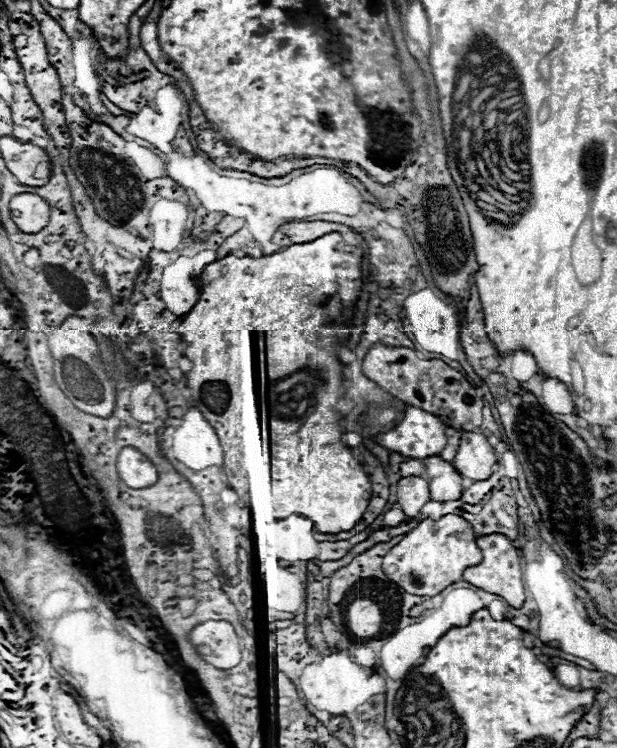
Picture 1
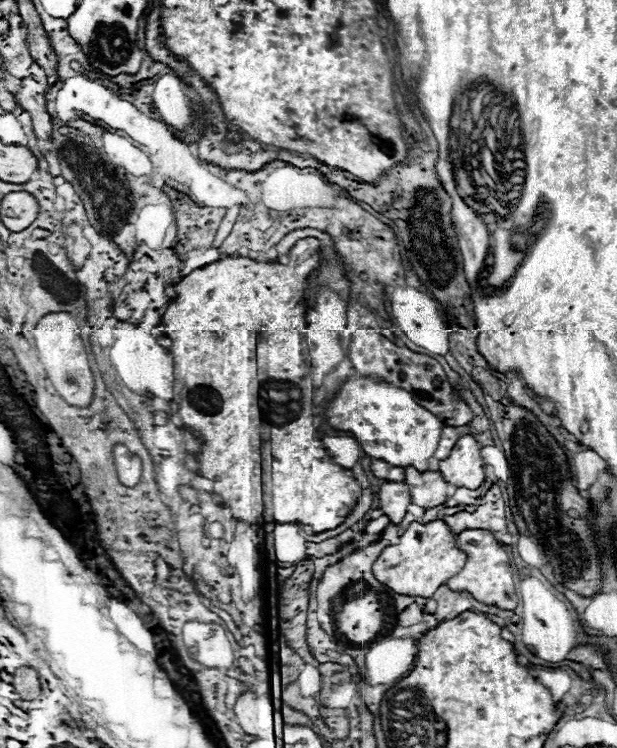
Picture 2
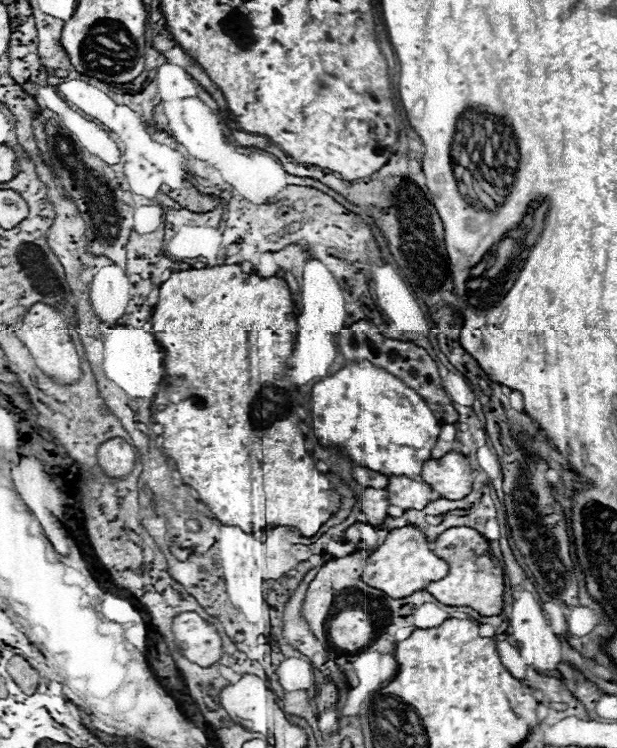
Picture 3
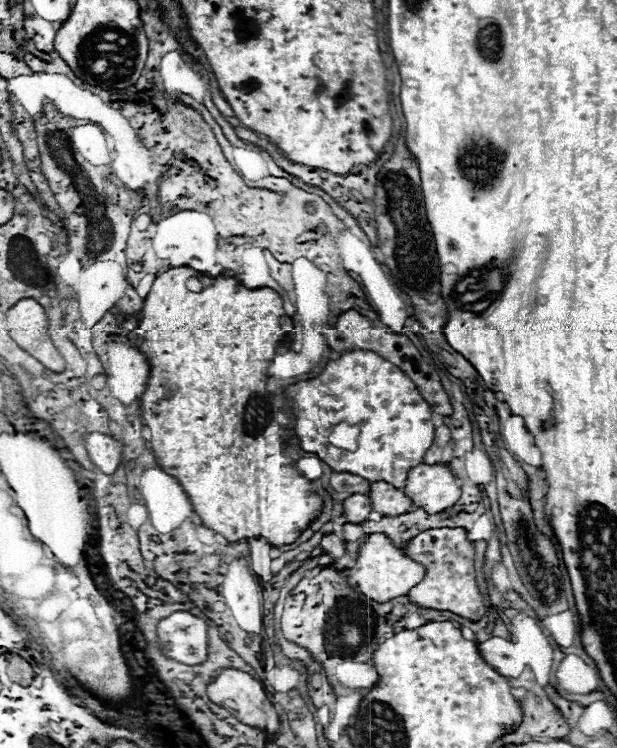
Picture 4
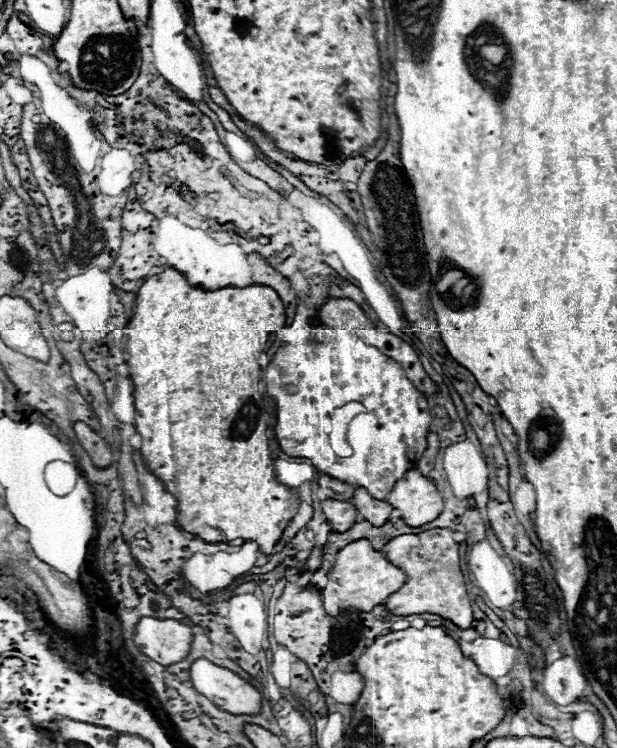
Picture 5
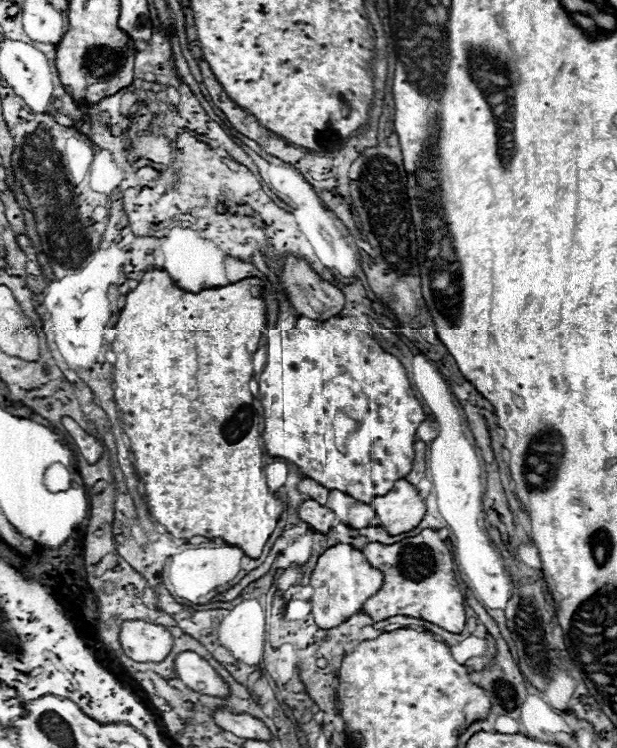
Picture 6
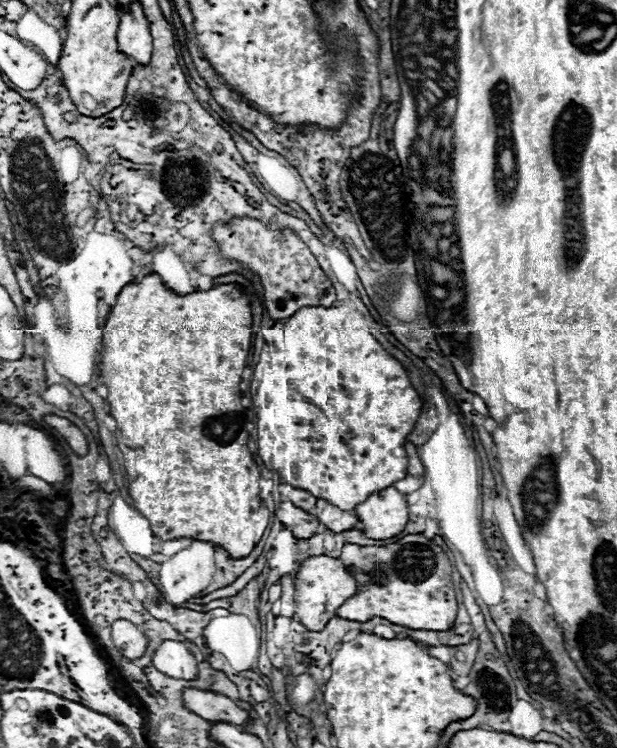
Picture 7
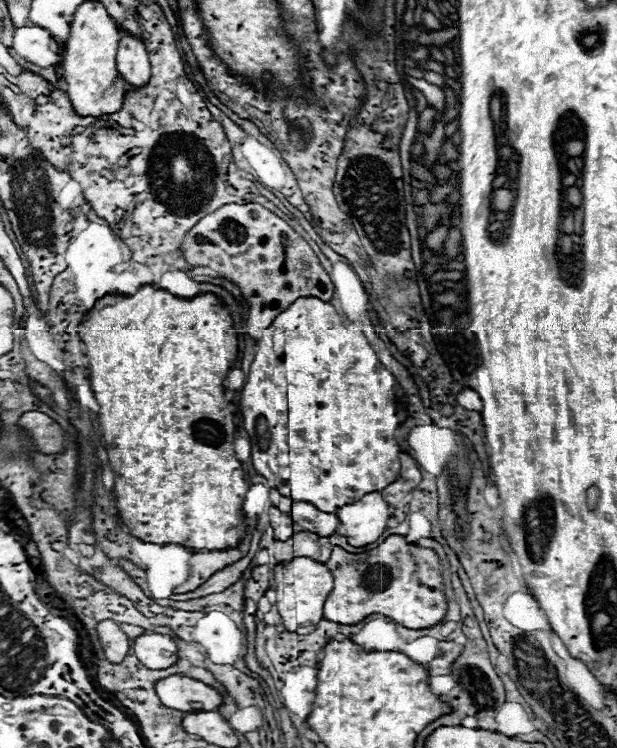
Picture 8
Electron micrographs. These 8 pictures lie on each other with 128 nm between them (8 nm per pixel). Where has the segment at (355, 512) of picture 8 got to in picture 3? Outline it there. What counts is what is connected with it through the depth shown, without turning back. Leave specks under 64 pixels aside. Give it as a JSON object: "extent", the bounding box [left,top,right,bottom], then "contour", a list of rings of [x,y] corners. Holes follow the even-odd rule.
{"extent":[420,452,474,500],"contour":[[[448,452],[440,460],[426,460],[420,480],[432,488],[438,498],[460,500],[472,492],[474,470],[464,454]]]}

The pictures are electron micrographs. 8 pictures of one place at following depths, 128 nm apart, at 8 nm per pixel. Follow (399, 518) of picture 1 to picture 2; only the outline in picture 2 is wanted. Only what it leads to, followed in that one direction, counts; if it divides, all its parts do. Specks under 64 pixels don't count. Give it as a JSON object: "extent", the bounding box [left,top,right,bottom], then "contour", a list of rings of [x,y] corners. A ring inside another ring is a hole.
{"extent":[364,515,390,534],"contour":[[[382,515],[378,519],[370,520],[366,527],[364,532],[366,534],[371,533],[380,533],[382,532],[388,525],[390,524],[390,521],[388,520],[387,516]]]}

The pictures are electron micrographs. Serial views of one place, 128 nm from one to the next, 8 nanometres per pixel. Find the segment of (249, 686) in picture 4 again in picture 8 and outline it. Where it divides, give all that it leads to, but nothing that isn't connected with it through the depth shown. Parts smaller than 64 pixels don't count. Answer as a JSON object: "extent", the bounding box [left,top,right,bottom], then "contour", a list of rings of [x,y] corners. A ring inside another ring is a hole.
{"extent":[132,632,176,670],"contour":[[[146,632],[132,640],[132,652],[136,658],[152,670],[168,668],[176,662],[176,644],[170,636]]]}

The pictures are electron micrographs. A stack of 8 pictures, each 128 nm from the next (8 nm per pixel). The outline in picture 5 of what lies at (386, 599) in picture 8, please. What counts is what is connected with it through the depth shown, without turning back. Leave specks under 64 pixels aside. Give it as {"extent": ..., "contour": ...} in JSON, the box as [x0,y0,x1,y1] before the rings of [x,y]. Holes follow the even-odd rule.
{"extent":[380,528,472,630],"contour":[[[434,528],[420,534],[404,534],[380,550],[390,564],[400,568],[408,580],[404,582],[404,588],[396,590],[388,600],[384,600],[384,606],[388,612],[396,616],[408,616],[408,614],[438,614],[458,628],[466,630],[472,626],[472,600],[466,592],[464,574],[460,570],[460,556],[458,556],[458,542],[452,538],[452,530],[448,528]]]}

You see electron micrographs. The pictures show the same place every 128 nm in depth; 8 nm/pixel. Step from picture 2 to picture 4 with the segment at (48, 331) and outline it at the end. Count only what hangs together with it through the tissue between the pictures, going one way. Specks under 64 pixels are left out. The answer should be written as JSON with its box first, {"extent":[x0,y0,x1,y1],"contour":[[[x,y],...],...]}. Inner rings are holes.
{"extent":[6,298,64,372],"contour":[[[24,298],[18,304],[14,304],[6,312],[6,322],[12,340],[24,352],[40,360],[40,364],[44,364],[52,372],[64,370],[64,358],[50,340],[44,308],[36,300]]]}

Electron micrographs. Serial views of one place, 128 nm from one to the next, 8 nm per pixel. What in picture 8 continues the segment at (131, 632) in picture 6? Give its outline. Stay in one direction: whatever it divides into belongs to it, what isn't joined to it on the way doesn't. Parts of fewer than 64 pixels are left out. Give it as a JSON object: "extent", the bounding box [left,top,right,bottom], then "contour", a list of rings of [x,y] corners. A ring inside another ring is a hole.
{"extent":[96,620,130,664],"contour":[[[112,620],[98,622],[96,632],[98,632],[98,640],[100,640],[100,644],[102,644],[104,658],[106,658],[108,662],[112,662],[112,664],[122,662],[124,656],[126,656],[128,650],[130,650],[130,640],[128,640],[128,636],[116,626],[116,622],[112,622]]]}

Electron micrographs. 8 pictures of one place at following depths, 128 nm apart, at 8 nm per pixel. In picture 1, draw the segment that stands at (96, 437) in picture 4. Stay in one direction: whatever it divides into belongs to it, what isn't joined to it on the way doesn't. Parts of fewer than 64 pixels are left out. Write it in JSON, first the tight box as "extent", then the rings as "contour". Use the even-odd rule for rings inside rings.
{"extent":[116,446,158,490],"contour":[[[126,446],[126,448],[120,450],[118,460],[116,460],[116,470],[118,470],[120,480],[126,486],[134,488],[134,490],[148,488],[158,478],[156,468],[148,462],[148,458],[144,454],[140,454],[138,450],[130,448],[130,446]]]}

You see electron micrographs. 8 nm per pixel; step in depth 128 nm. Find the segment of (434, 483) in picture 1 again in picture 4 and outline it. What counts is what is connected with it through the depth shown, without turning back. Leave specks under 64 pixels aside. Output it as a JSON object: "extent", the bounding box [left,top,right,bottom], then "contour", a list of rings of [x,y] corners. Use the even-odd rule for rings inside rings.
{"extent":[368,482,412,516],"contour":[[[374,482],[368,490],[370,504],[374,512],[380,512],[382,516],[400,516],[410,510],[412,502],[410,498],[404,496],[402,490],[392,488],[390,484],[384,482]]]}

